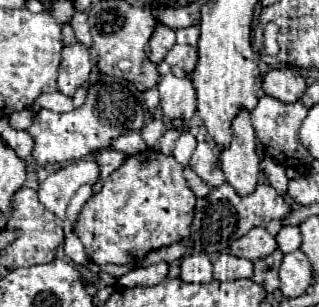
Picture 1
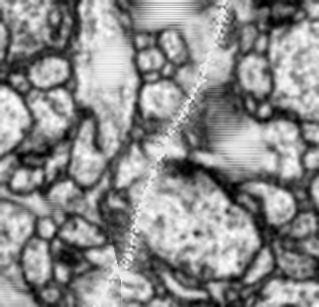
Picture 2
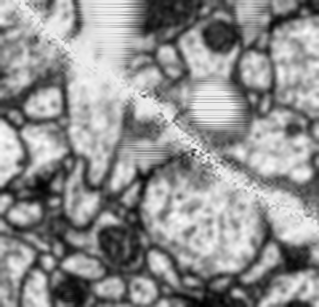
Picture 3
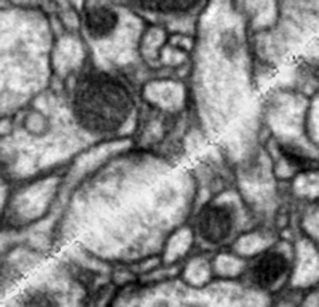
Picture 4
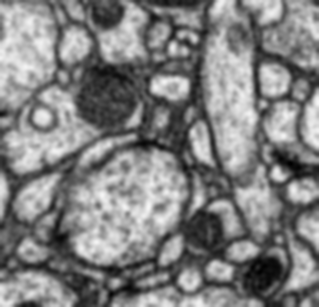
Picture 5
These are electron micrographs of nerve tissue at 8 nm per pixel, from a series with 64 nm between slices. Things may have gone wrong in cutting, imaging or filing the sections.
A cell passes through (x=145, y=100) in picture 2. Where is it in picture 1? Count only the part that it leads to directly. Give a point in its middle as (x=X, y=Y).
(x=177, y=96)

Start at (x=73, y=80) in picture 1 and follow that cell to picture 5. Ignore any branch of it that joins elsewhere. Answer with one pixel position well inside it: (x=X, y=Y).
(x=76, y=41)

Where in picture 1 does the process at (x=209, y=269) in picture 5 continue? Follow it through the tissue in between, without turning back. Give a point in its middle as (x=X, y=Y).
(x=226, y=269)

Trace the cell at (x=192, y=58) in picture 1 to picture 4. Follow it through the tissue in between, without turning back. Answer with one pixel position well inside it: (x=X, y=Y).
(x=170, y=57)

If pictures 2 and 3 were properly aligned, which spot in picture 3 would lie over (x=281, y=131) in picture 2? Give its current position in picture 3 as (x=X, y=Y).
(x=285, y=131)

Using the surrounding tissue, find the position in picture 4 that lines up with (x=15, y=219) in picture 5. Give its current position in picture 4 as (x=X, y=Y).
(x=9, y=225)

